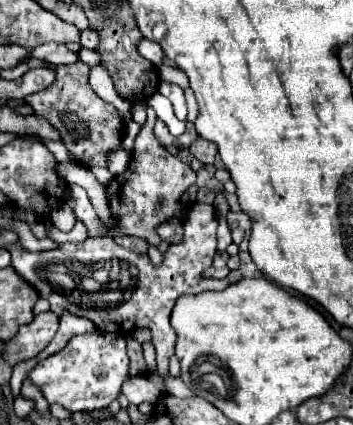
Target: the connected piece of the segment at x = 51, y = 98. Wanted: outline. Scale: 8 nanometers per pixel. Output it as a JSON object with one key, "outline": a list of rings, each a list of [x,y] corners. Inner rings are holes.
{"outline":[[[84,62],[76,64],[50,64],[56,72],[56,80],[42,92],[26,96],[26,104],[32,106],[34,114],[50,120],[60,132],[70,154],[80,158],[86,166],[106,166],[106,154],[114,150],[124,136],[124,124],[114,104],[104,102],[88,84],[90,68]]]}

